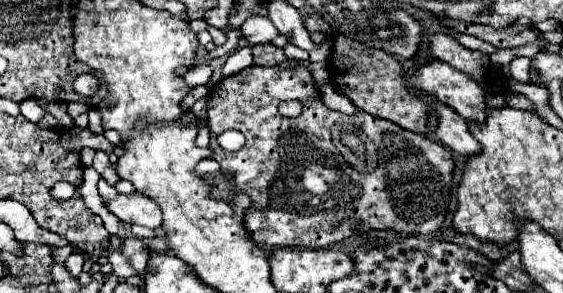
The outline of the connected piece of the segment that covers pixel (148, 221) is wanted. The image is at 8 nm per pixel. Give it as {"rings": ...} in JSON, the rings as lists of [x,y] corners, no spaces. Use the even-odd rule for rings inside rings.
{"rings":[[[119,193],[115,199],[107,201],[107,209],[125,223],[137,223],[149,229],[161,225],[161,209],[143,193]]]}

